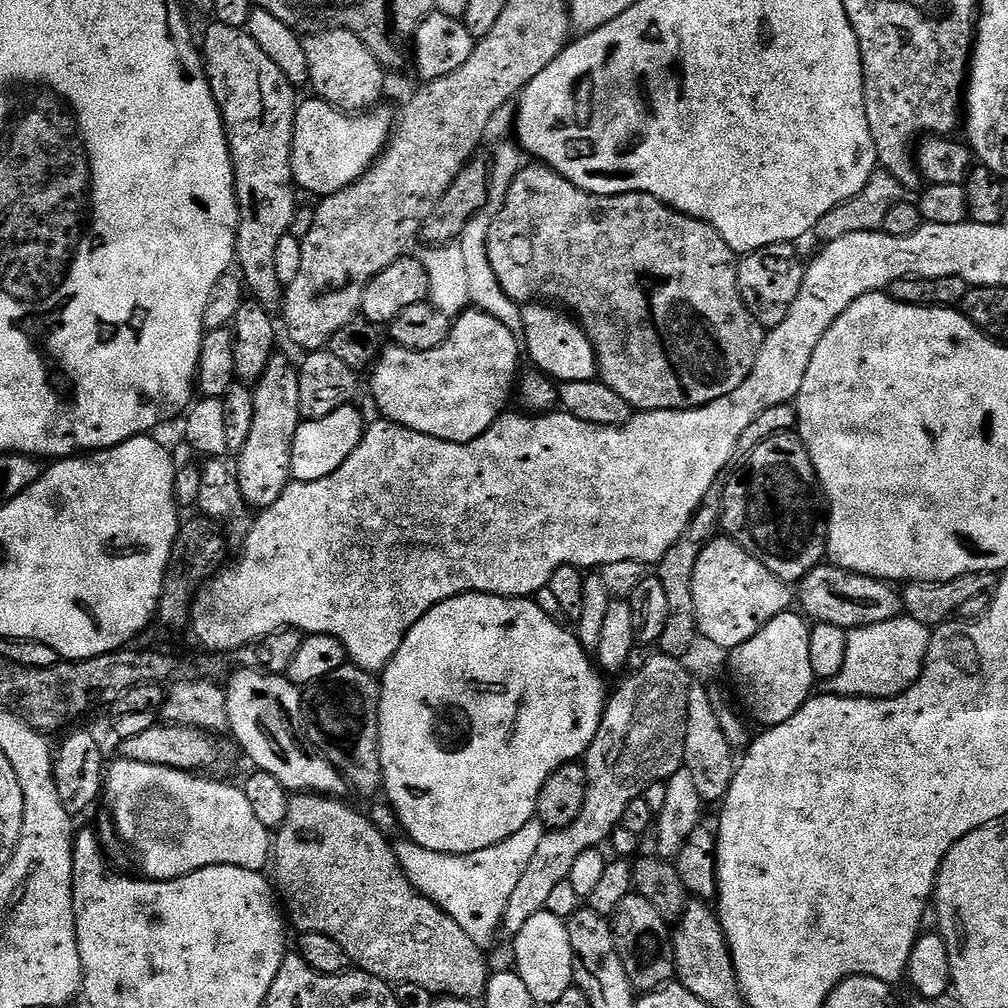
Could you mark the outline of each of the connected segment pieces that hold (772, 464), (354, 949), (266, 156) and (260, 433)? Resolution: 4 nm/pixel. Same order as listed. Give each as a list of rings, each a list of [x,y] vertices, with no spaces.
[[[780,430],[777,436],[768,436],[761,444],[752,448],[748,461],[728,480],[724,488],[724,508],[719,509],[719,519],[724,520],[727,539],[742,546],[766,570],[785,582],[799,582],[810,570],[814,570],[825,559],[828,551],[828,506],[820,479],[810,462],[799,435]]]
[[[301,792],[293,795],[288,802],[286,822],[281,828],[275,829],[274,868],[276,864],[276,880],[274,876],[274,888],[282,901],[283,911],[290,921],[291,927],[293,924],[297,933],[313,932],[314,934],[326,934],[326,938],[334,938],[334,942],[338,942],[338,946],[342,946],[342,950],[346,950],[349,961],[359,971],[368,972],[371,976],[386,980],[389,985],[395,986],[402,982],[414,982],[414,986],[423,986],[437,998],[453,996],[459,1000],[479,1001],[488,989],[488,977],[490,975],[488,960],[484,957],[485,949],[476,944],[474,938],[470,938],[470,934],[466,934],[466,930],[462,930],[462,926],[458,926],[458,922],[454,922],[454,918],[450,918],[450,914],[446,914],[435,902],[425,898],[410,883],[406,874],[400,869],[393,841],[388,841],[362,813],[355,812],[350,805],[343,804],[344,802],[343,799],[314,792]]]
[[[215,22],[209,23],[208,33],[204,36],[204,44],[202,40],[202,59],[205,69],[208,73],[208,81],[210,82],[210,90],[216,99],[216,105],[220,108],[220,117],[224,120],[224,133],[228,136],[228,149],[232,155],[232,165],[234,166],[234,178],[236,179],[236,204],[240,208],[240,220],[236,223],[236,258],[235,263],[240,264],[238,269],[239,275],[242,277],[243,283],[246,285],[247,291],[250,293],[251,299],[255,300],[263,308],[276,310],[281,307],[284,299],[285,285],[278,282],[278,274],[274,271],[274,253],[278,250],[278,242],[289,235],[292,219],[298,207],[296,201],[297,185],[292,178],[292,135],[294,134],[294,126],[296,125],[296,110],[298,107],[298,99],[294,93],[294,86],[282,74],[282,70],[278,70],[278,66],[274,66],[274,62],[270,62],[270,58],[266,58],[266,54],[262,54],[262,50],[258,46],[258,42],[254,42],[254,38],[250,38],[247,31],[234,26],[222,26]]]
[[[272,355],[262,378],[255,381],[254,422],[251,423],[250,436],[238,453],[240,461],[234,464],[242,498],[252,510],[274,506],[292,480],[292,447],[302,423],[298,402],[300,373],[295,363],[292,365],[286,357],[280,355]]]

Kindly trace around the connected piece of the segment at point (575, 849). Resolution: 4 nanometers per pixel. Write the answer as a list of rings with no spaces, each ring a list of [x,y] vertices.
[[[655,655],[650,657],[633,676],[623,677],[624,684],[617,686],[616,693],[609,698],[608,705],[604,708],[604,713],[598,717],[598,734],[594,734],[594,742],[590,742],[587,752],[582,757],[588,779],[586,802],[582,802],[582,810],[565,828],[545,831],[538,851],[535,852],[534,858],[530,858],[530,866],[526,866],[526,874],[522,874],[514,894],[510,894],[510,902],[504,911],[502,932],[503,935],[505,932],[508,938],[514,938],[530,918],[545,911],[547,898],[554,886],[568,879],[574,867],[574,860],[590,848],[599,849],[609,839],[613,829],[621,825],[620,819],[622,814],[626,814],[626,806],[630,806],[630,802],[641,799],[654,782],[659,780],[667,782],[679,768],[684,767],[690,675],[681,661],[675,660],[672,656]]]

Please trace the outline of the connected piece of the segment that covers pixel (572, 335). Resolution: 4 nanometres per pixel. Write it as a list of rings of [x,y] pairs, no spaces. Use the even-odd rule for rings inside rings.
[[[544,302],[523,305],[522,344],[526,349],[527,359],[529,356],[539,371],[551,376],[556,382],[586,382],[597,379],[596,351],[592,349],[590,338],[571,315],[560,316],[559,311],[561,312],[559,307],[549,306]]]

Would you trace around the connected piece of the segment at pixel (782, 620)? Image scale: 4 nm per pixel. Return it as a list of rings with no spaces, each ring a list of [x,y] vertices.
[[[789,610],[778,614],[754,638],[731,649],[727,671],[732,671],[732,680],[748,707],[748,712],[764,724],[765,729],[794,718],[800,707],[813,695],[812,684],[817,683],[814,669],[810,667],[810,624],[799,611]]]

